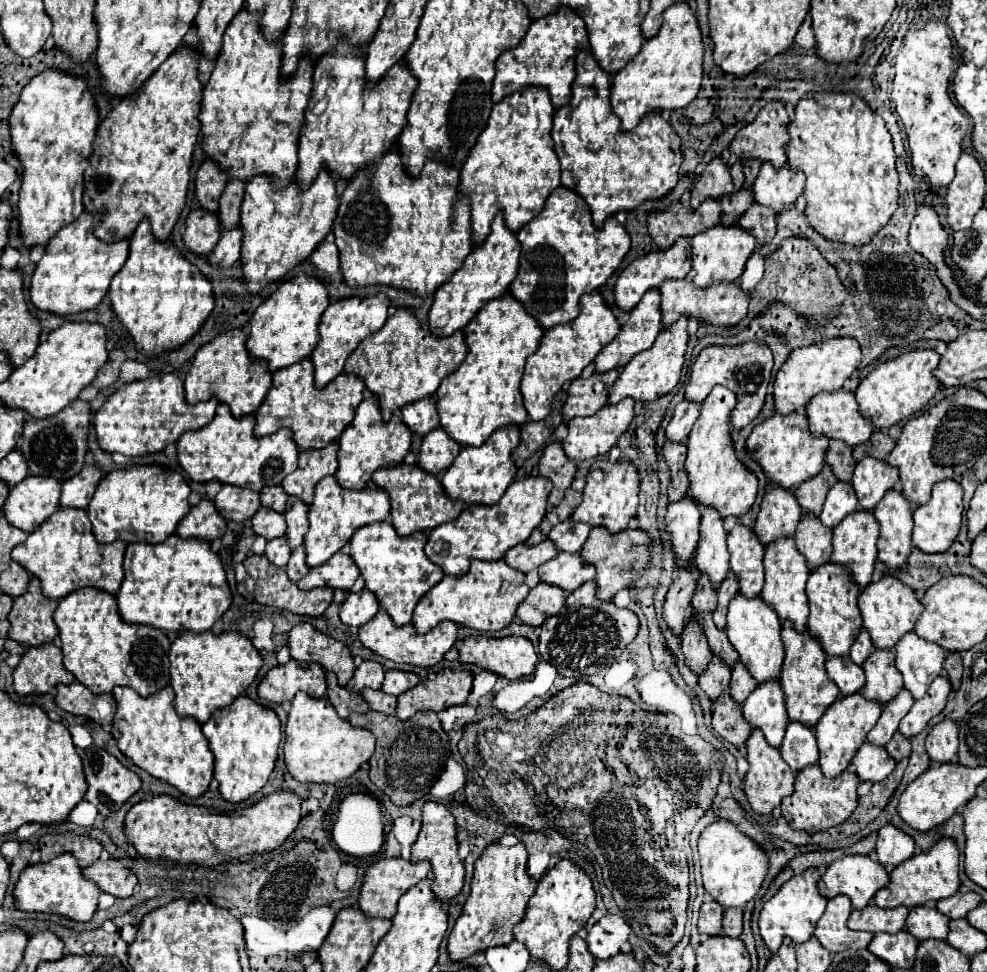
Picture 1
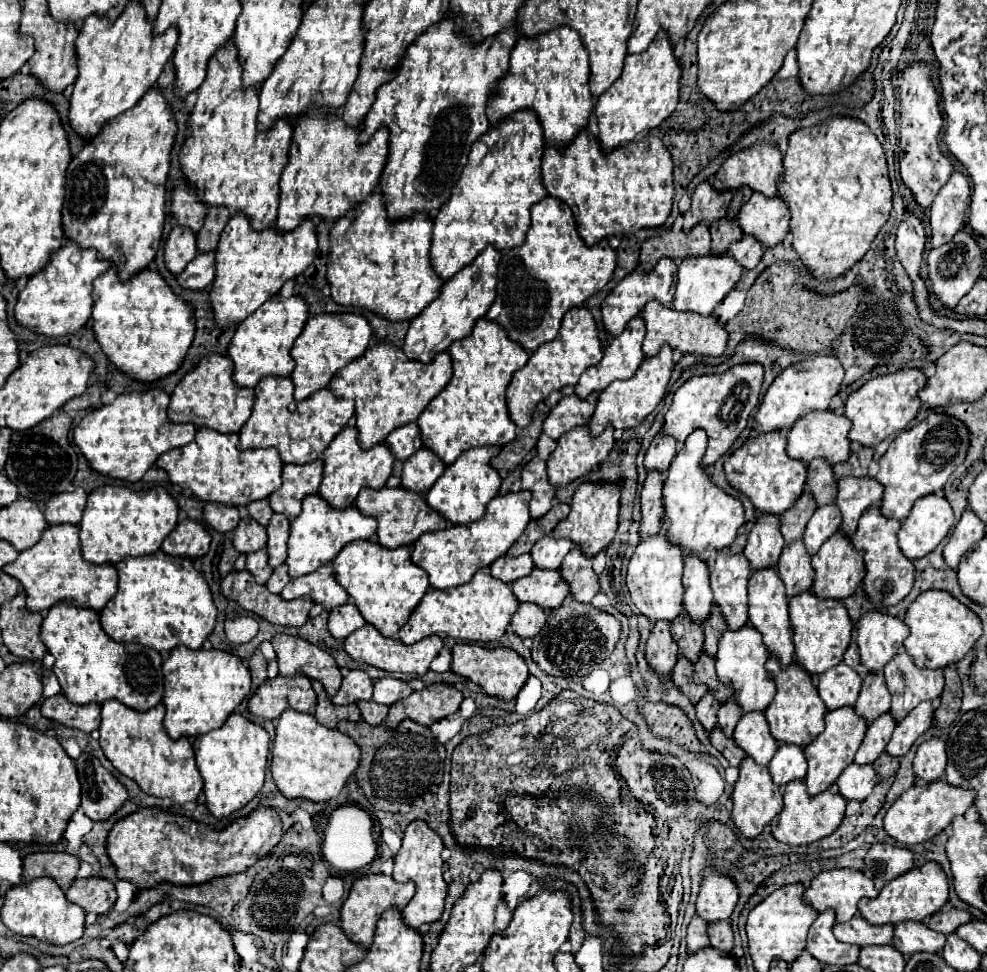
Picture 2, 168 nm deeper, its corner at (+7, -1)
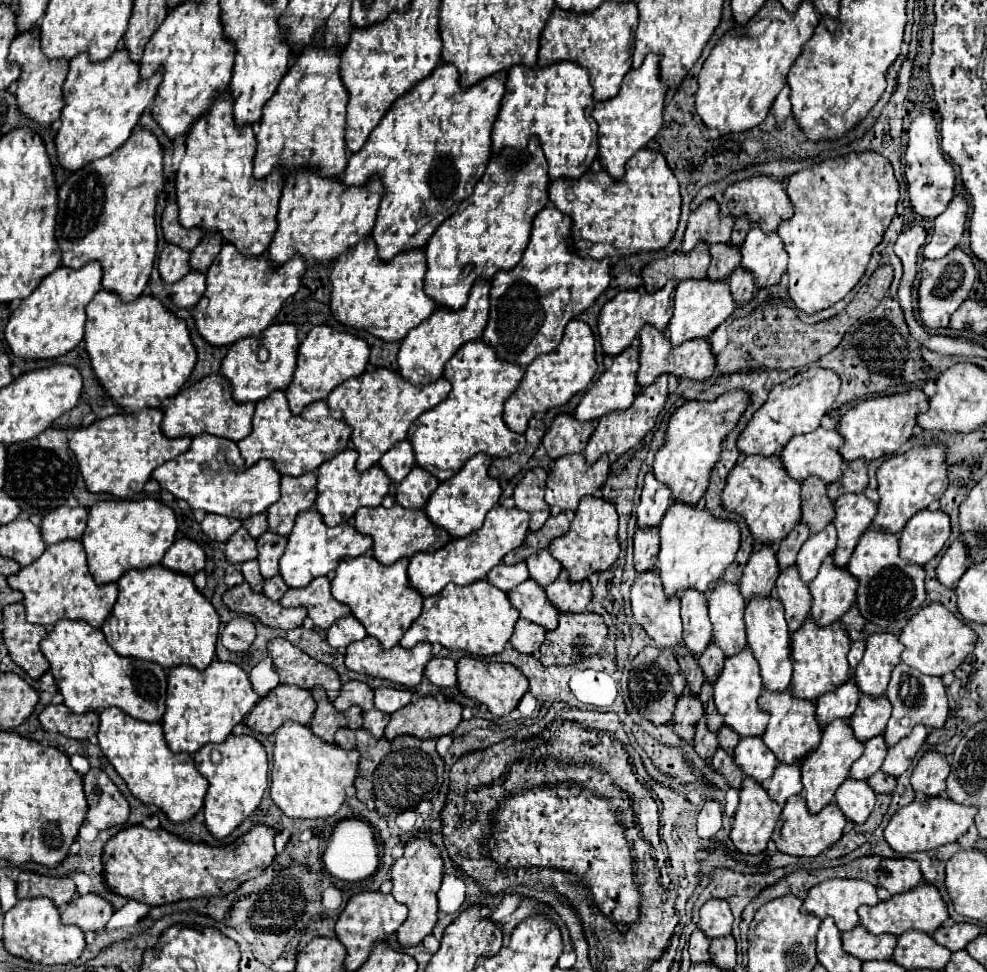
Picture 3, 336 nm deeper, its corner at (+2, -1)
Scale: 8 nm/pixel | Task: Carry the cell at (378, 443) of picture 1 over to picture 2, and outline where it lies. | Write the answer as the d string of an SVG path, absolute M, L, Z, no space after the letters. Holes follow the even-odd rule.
M346 425L328 445L328 449L324 451L324 477L320 483L320 497L324 497L332 507L350 507L356 501L356 495L362 487L372 487L372 489L380 489L386 485L386 479L392 473L394 467L394 455L390 451L388 445L378 443L372 449L364 449L358 443L358 429Z

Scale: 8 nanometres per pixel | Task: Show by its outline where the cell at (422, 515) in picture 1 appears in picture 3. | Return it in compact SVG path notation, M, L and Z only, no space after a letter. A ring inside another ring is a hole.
M397 503L393 505L393 509L383 507L357 509L355 527L359 533L373 537L373 557L383 565L391 565L403 557L409 559L419 551L437 551L439 547L445 547L451 539L449 533L445 533L445 529L429 523L425 511L405 511Z

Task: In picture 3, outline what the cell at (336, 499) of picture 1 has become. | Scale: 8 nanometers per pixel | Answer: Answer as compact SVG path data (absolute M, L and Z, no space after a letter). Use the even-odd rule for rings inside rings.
M309 509L297 515L295 519L295 527L287 537L285 553L279 559L279 575L283 577L287 587L293 587L293 589L307 587L315 577L335 571L343 557L365 555L371 549L371 545L373 545L373 539L369 539L367 535L361 535L351 525L343 523L337 527L327 527L323 519L317 515L317 511Z

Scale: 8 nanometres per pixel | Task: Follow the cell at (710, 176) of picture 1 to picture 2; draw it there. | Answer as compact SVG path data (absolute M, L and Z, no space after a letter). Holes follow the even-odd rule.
M702 181L692 193L692 205L684 213L684 231L692 229L696 223L712 223L722 219L730 205L730 193L716 191L708 181Z

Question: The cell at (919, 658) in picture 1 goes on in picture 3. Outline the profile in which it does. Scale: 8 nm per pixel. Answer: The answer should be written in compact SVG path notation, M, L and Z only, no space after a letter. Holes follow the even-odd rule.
M899 663L893 669L891 675L891 683L887 687L887 699L893 705L893 713L887 725L887 731L883 735L885 745L893 747L895 743L899 743L905 735L911 733L911 729L915 725L925 725L927 729L941 729L945 725L945 719L949 715L949 705L947 705L947 689L943 687L941 679L937 677L927 677L921 675L917 669L911 669L905 663Z

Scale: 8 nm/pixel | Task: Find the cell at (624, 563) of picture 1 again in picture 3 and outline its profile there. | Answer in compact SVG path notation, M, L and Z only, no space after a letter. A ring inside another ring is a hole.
M561 571L555 583L545 587L545 593L549 595L549 601L559 613L585 613L587 609L591 609L589 581L569 583L569 577L565 575L565 571Z

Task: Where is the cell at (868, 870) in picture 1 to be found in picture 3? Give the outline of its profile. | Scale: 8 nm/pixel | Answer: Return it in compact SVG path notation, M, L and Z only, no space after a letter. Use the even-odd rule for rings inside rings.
M829 879L815 885L807 899L803 901L801 911L817 915L819 919L833 917L841 933L857 927L859 917L857 909L861 905L877 905L877 889L859 879Z

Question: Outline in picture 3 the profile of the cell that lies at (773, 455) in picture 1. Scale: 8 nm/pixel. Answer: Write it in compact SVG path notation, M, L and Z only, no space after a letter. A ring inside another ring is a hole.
M749 455L729 473L725 489L721 493L721 503L725 509L739 513L747 521L755 543L777 547L801 521L799 491L801 485L793 483L793 479L785 475L779 457L761 459L761 455Z

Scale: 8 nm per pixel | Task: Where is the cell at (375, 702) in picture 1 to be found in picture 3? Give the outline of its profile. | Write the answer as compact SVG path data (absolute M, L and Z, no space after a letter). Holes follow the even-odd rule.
M371 709L371 711L363 713L363 729L371 731L373 737L377 737L377 739L383 737L383 729L385 729L387 723L389 723L389 715L385 715L377 709Z

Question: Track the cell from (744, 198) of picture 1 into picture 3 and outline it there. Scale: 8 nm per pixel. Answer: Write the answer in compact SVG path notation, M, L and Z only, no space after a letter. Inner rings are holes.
M717 243L711 249L711 265L709 265L709 279L711 281L725 281L729 275L739 267L741 253L739 247L729 245L729 243Z

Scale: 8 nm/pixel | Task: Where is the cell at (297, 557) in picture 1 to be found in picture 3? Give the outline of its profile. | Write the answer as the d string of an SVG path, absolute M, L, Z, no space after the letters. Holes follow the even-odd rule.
M275 575L273 579L267 579L267 581L265 581L263 595L265 595L267 599L271 599L271 601L279 601L279 599L285 595L285 591L287 591L285 581L283 581L279 575Z

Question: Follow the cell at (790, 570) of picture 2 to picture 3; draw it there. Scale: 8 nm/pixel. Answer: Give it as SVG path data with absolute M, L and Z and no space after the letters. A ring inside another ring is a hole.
M795 567L781 571L775 583L775 595L783 603L789 633L795 633L803 625L803 621L809 617L809 603L811 603L807 585L801 583Z

